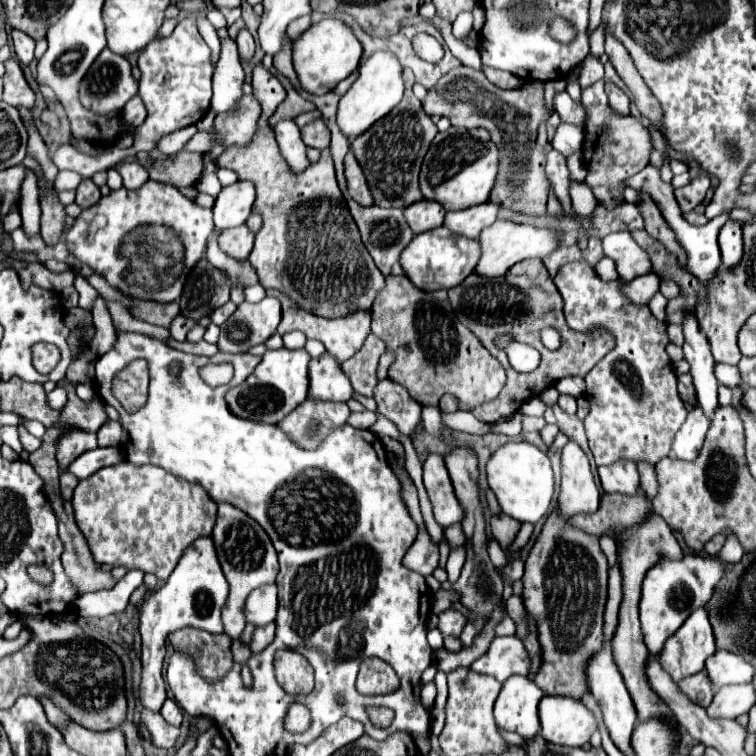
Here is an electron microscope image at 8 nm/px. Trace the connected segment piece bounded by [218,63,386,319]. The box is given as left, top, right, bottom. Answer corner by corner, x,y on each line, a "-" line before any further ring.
260,63
254,69
252,87
254,97
262,105
256,139
244,149
228,147
218,157
218,167
232,169
240,181
250,181
256,187
252,211
262,217
262,229
256,235
248,261
254,265
260,285
278,289
302,309
328,319
346,317
354,311
370,311
386,279
364,247
358,227
344,203
330,149
324,149
320,159
310,163
306,171
294,173
282,159
272,127
268,125
276,107
284,101
286,91

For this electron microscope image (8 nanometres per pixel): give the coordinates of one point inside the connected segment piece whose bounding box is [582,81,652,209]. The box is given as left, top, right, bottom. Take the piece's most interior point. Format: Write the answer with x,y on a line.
615,147

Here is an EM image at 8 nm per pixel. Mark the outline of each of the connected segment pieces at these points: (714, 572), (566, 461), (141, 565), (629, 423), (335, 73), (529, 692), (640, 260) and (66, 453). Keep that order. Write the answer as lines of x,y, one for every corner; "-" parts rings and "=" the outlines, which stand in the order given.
732,533
726,537
726,543
718,557
702,557
702,555
686,555
680,561
662,559
652,571
648,571
644,585
642,585
642,599
640,599
640,621
642,621
642,633
644,643
652,655
658,655
666,643
668,637
672,637
686,617
696,609
704,607
710,597
712,589
722,577
724,563
736,563
744,555
744,547
740,545
738,537
=
568,441
562,449
562,481
556,505
558,515
566,521
578,513
596,513
600,507
600,493
588,457
574,441
=
128,461
104,467
80,481
72,505
96,563
128,565
128,569
154,573
158,579
168,579
186,547
198,537
208,537
216,519
216,503
204,487
162,467
=
584,259
566,263
556,273
554,285
564,297
564,317
570,329
588,331
590,327
606,327
616,337
616,347
610,353
606,353
584,377
586,381
584,397
590,403
590,413
584,419
584,427
596,465
614,463
618,459
648,461
654,465
662,457
668,457
672,447
672,435
678,431
678,427
682,427
688,411
676,391
676,375
670,357
666,353
666,345
668,345
666,325
658,321
646,305
636,305
624,297
622,293
624,281
620,277
614,281
602,281
594,265
590,265
=
322,19
294,41
292,61
302,89
312,95
326,95
342,79
346,79
350,73
358,69
360,57
362,57
362,43
354,35
354,31
344,21
=
512,675
502,683
502,691
494,705
494,717
498,727
516,731
522,737
534,737
540,733
538,703
544,691
524,675
=
628,231
606,235
602,239
602,249
606,257
616,261
618,275
624,281
632,281
634,277
640,277
652,271
652,263
648,255
636,245
636,241
=
70,429
70,431
62,433
56,441
56,459
60,463
60,469
66,469
72,459
76,459
84,451
90,451
96,447
98,447
98,443
96,443
94,433
86,433
82,429

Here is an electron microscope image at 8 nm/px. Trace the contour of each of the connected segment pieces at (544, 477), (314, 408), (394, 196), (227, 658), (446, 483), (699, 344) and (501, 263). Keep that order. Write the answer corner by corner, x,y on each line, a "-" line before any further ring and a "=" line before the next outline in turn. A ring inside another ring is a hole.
510,441
502,445
488,461
488,485
494,491
502,511
522,523
536,525
540,519
548,517
554,497
554,471
550,459
544,451
528,441
=
306,397
302,405
298,405
286,419
280,421
280,427
300,443
300,447
318,447
318,443
328,435
328,431
342,427
350,417
350,409
346,403
322,401
=
410,69
404,71
404,83
406,93
402,103
390,111
390,115
378,119
368,131
364,131
360,137
356,137
354,155
366,175
368,187
376,199
376,205
380,207
408,207
422,199
420,187
418,187
418,173
422,159
438,133
432,119
424,113
422,103
414,97
412,85
414,85
414,73
=
184,627
168,635
168,641
172,647
184,647
184,651
192,651
198,661
196,665
208,679
218,679
220,675
228,673
228,667
232,667
232,639
226,633
212,635
196,627
=
428,455
424,461
424,487
428,491
432,513
436,523
446,529
454,523
460,523
464,511
460,511
460,503
452,491
452,483
448,479
448,471
444,467
442,455
=
688,313
684,319
684,359
690,365
690,375
694,379
696,401
708,419
712,419
718,407
718,379
714,375
714,359
708,347
708,339
698,329
694,313
=
494,221
490,227
486,227
480,233
480,243
482,243
482,257
480,257
480,263
476,265
476,271
480,275
500,277
512,265
516,265
524,259
532,259
532,257
544,259
544,257
552,255
562,243
562,233
556,233
550,229
536,229
532,225
518,225
512,221

